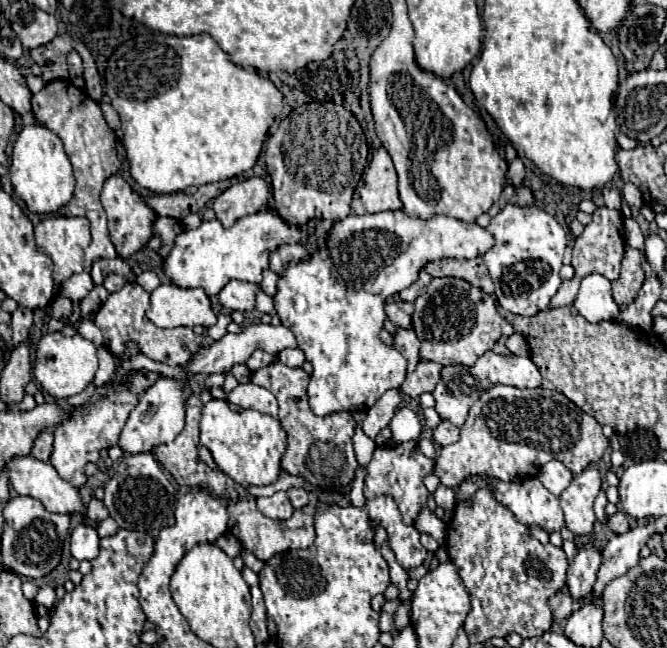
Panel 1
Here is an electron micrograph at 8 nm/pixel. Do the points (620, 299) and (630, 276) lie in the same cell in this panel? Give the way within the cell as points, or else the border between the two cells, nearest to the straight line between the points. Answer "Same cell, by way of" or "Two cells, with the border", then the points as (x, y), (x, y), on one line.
Same cell, by way of (626, 288)

